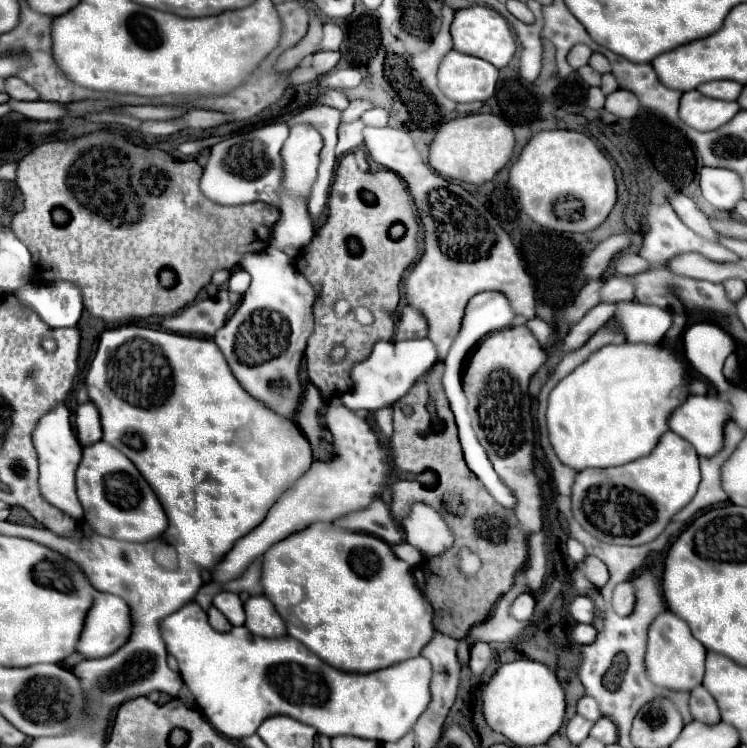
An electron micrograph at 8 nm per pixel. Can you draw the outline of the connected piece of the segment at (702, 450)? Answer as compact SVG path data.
M707 394L707 396L689 396L681 408L677 408L669 420L669 428L677 432L681 438L689 440L699 456L715 456L723 448L723 426L731 418L729 400L721 394Z

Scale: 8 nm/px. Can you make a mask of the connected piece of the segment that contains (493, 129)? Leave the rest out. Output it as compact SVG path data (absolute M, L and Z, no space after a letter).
M469 114L443 124L431 142L429 164L443 176L471 184L485 184L511 160L515 136L511 126L495 114Z

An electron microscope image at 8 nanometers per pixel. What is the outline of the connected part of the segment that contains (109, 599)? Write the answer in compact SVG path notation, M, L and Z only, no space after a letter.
M99 592L85 618L77 650L85 658L105 658L121 648L131 636L131 608L115 594Z

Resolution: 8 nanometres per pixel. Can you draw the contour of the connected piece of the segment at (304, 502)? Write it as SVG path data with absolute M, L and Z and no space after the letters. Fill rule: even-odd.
M329 402L327 406L325 424L333 434L333 460L313 462L305 476L301 476L293 484L293 488L285 490L285 494L269 510L267 518L253 532L237 540L237 544L225 556L225 560L221 560L217 568L213 568L213 582L225 584L239 578L255 558L263 556L273 544L285 540L293 532L305 530L313 522L333 522L345 514L363 510L381 496L385 482L391 474L391 466L375 428L347 406L333 402Z

